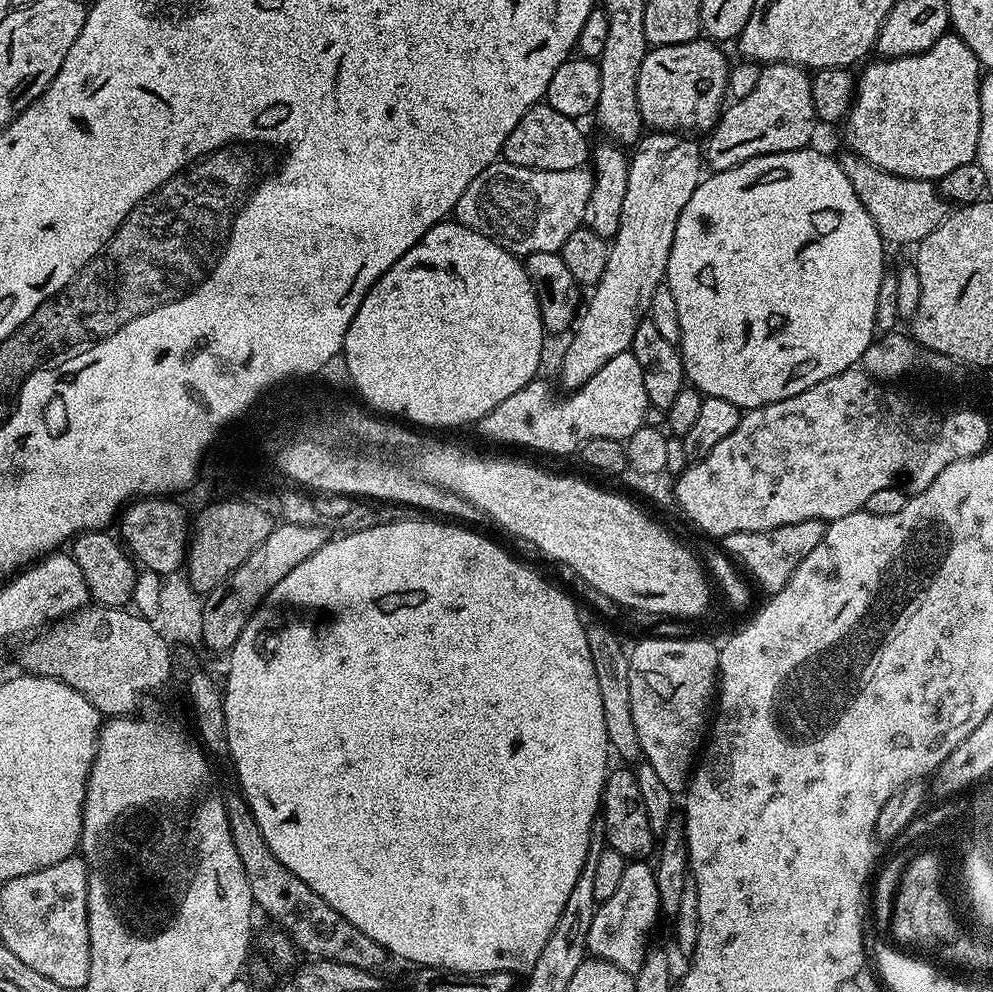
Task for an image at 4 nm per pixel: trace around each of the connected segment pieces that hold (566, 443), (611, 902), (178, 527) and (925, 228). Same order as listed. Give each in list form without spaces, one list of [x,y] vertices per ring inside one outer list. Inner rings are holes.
[[[631,350],[618,354],[594,374],[580,388],[569,391],[568,396],[552,397],[552,388],[543,378],[531,380],[522,390],[510,394],[490,414],[477,420],[474,428],[496,444],[521,444],[536,452],[549,452],[552,456],[575,453],[590,438],[610,438],[627,441],[640,428],[645,427],[644,415],[649,403],[646,382],[642,382],[642,366]]]
[[[629,862],[622,874],[622,882],[618,890],[610,898],[599,901],[594,922],[590,922],[588,935],[588,952],[597,960],[605,960],[614,966],[630,973],[636,973],[642,966],[644,956],[648,953],[650,941],[648,935],[656,924],[656,919],[661,919],[660,899],[658,898],[658,882],[653,865],[648,862]]]
[[[141,497],[127,505],[121,513],[119,535],[131,555],[145,568],[158,575],[177,573],[187,559],[190,520],[175,499],[163,497]]]
[[[855,154],[843,157],[844,173],[854,186],[854,190],[862,198],[862,206],[874,218],[874,226],[878,226],[881,236],[889,245],[919,244],[930,230],[937,228],[950,214],[949,201],[940,194],[939,187],[930,180],[911,180],[883,172],[870,162]]]

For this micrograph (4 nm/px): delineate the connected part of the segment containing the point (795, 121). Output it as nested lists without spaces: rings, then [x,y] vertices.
[[[765,64],[754,90],[750,90],[746,98],[732,100],[721,111],[715,128],[707,137],[707,167],[709,164],[712,172],[721,172],[755,156],[807,148],[813,143],[816,127],[811,75],[799,64]]]

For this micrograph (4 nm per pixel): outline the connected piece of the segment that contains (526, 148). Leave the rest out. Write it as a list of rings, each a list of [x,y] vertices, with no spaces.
[[[547,102],[536,104],[526,114],[522,114],[522,122],[510,130],[510,138],[506,138],[503,159],[514,166],[526,166],[538,170],[574,170],[583,168],[590,160],[590,144],[584,137],[577,121],[566,114],[558,114]]]

